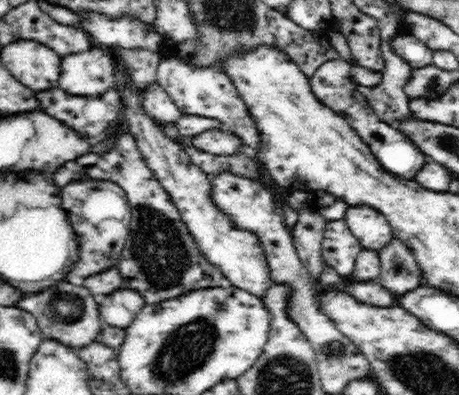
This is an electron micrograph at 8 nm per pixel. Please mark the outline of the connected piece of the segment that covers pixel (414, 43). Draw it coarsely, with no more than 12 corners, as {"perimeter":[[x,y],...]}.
{"perimeter":[[407,31],[395,36],[395,54],[412,69],[432,65],[433,52]]}

